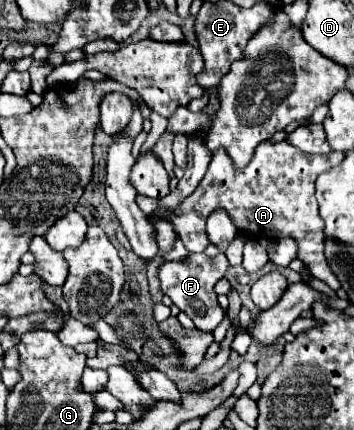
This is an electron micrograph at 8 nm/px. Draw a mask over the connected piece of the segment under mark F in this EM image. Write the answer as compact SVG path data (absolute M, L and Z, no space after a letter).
M210 244L202 254L190 254L188 262L164 262L160 266L160 282L164 294L168 294L172 302L194 320L198 330L214 332L214 328L224 318L224 310L216 300L214 284L224 276L226 268L228 268L228 260L224 252L220 252L214 244Z

